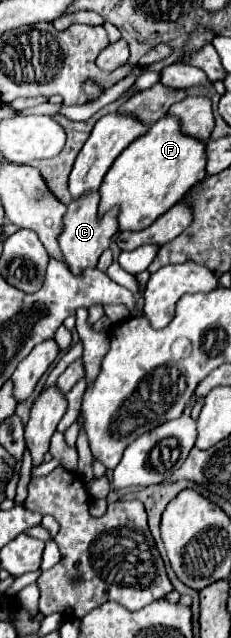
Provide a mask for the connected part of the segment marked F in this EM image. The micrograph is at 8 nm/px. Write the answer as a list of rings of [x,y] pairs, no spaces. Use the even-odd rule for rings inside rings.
[[[164,116],[152,128],[148,134],[136,138],[112,164],[112,168],[106,172],[104,182],[100,186],[100,214],[110,210],[112,206],[120,206],[118,224],[120,230],[142,230],[150,226],[158,216],[168,212],[180,198],[198,182],[206,178],[206,144],[200,140],[190,138],[182,132],[180,120],[174,116]]]

